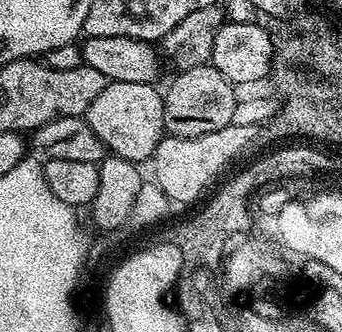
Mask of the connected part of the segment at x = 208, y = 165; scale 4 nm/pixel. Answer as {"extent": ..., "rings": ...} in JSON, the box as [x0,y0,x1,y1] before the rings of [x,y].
{"extent":[152,124,256,204],"rings":[[[229,124],[224,130],[212,130],[212,134],[200,134],[200,138],[180,138],[169,134],[163,135],[152,157],[154,174],[152,180],[157,183],[164,194],[175,204],[190,204],[193,200],[201,201],[204,193],[211,187],[215,169],[230,156],[239,156],[251,147],[256,128],[252,125],[238,126]]]}

